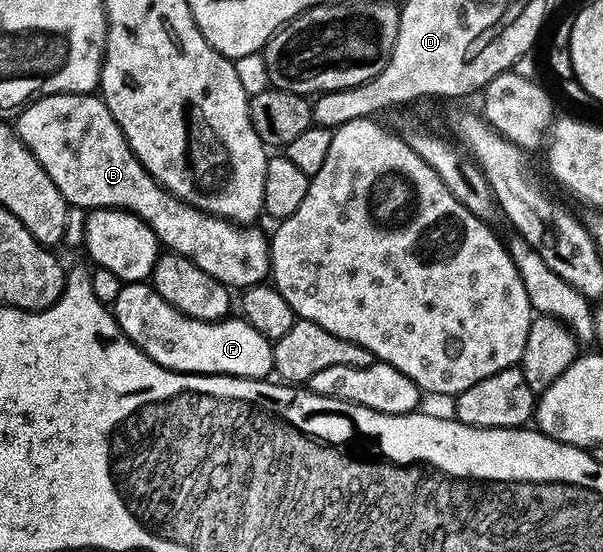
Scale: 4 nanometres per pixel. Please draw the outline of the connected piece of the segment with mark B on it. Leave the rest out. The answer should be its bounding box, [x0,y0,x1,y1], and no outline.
[16,93,271,291]

